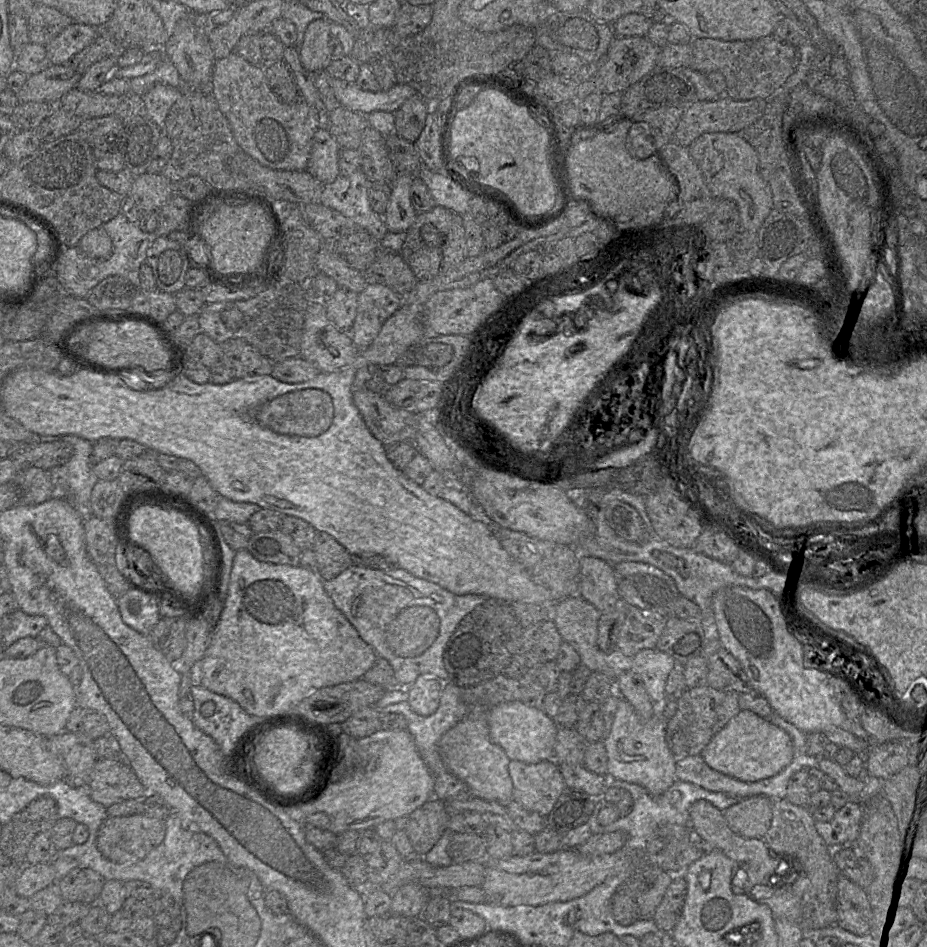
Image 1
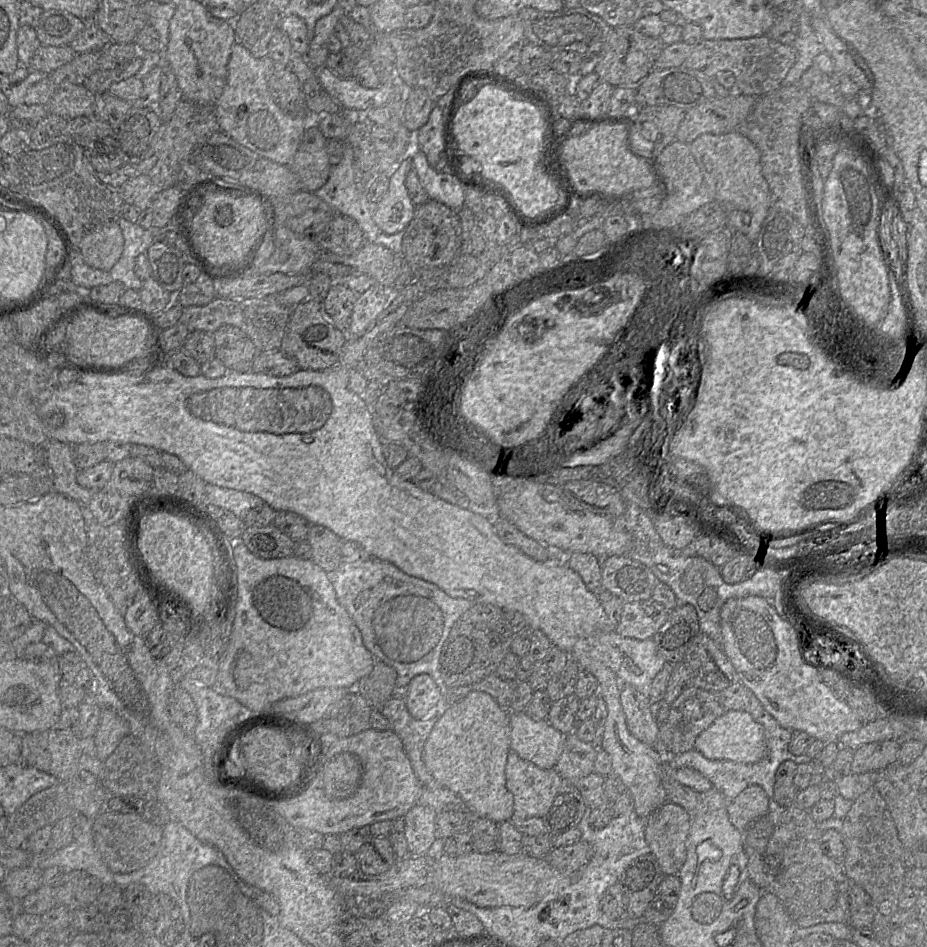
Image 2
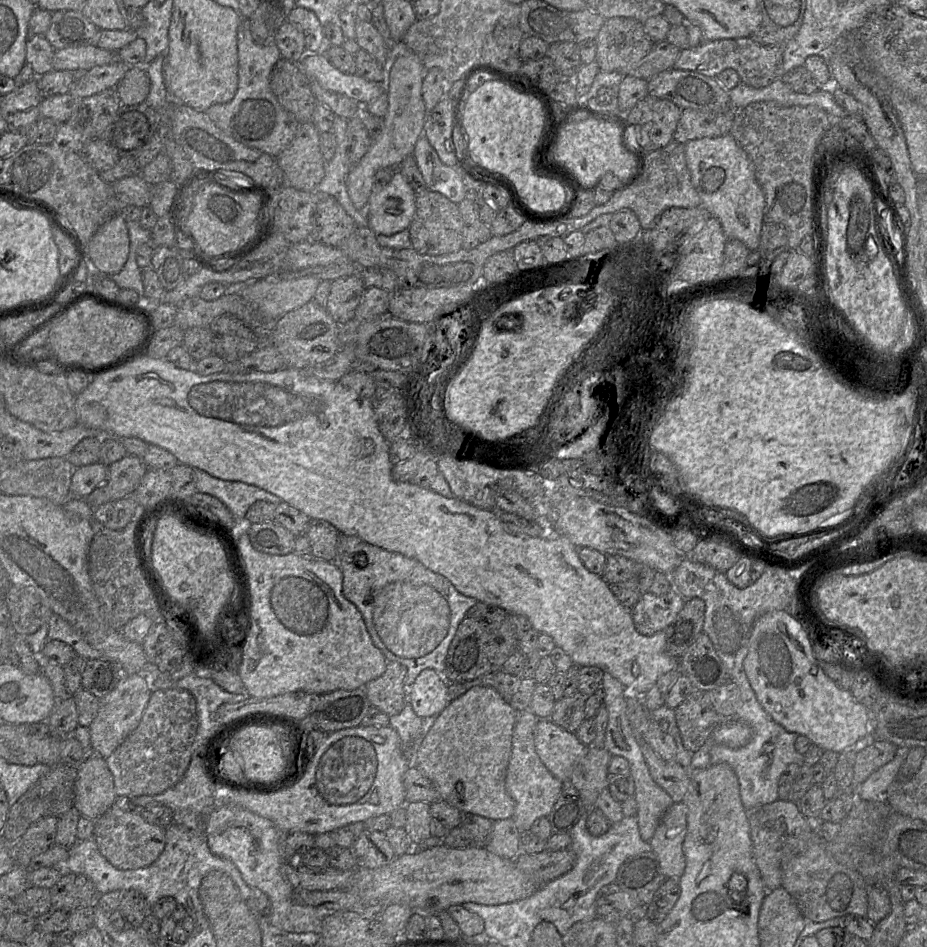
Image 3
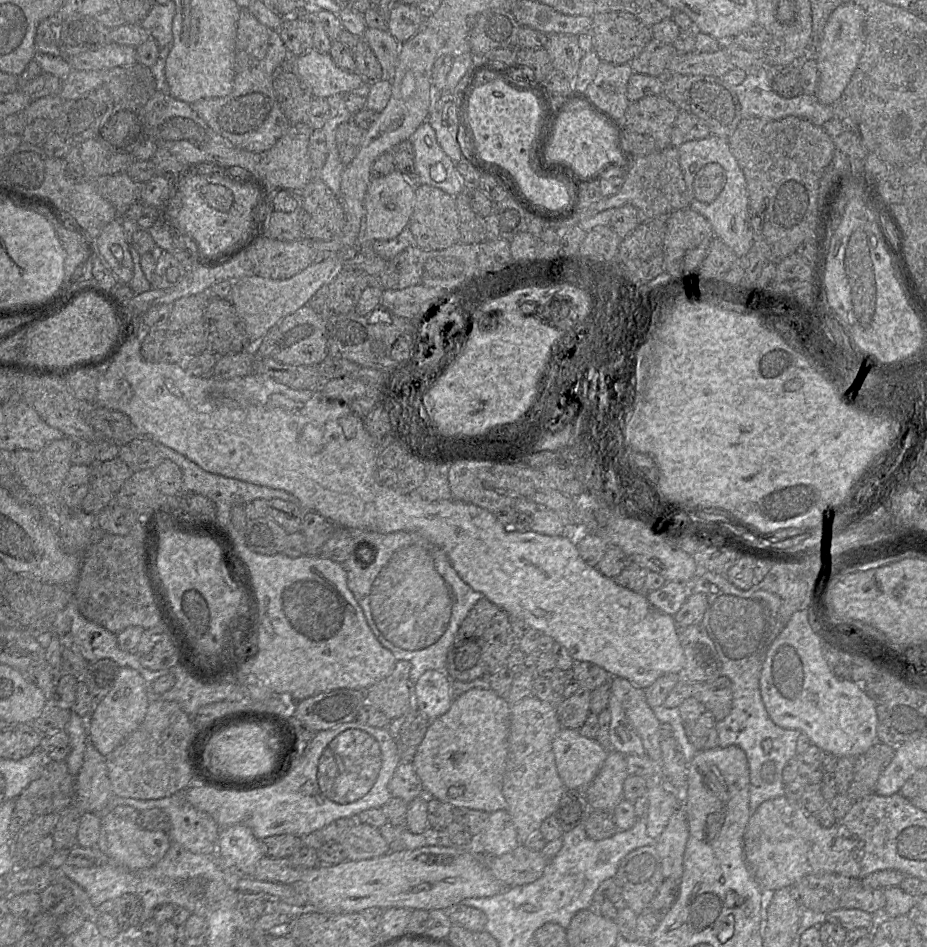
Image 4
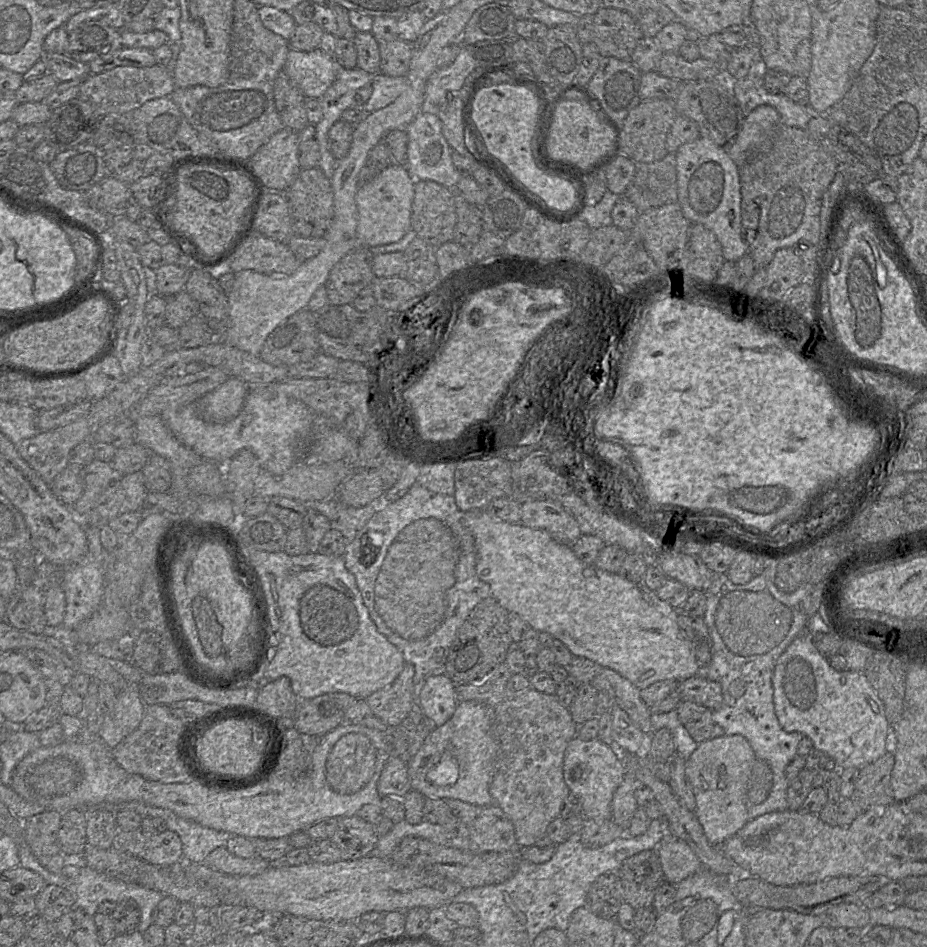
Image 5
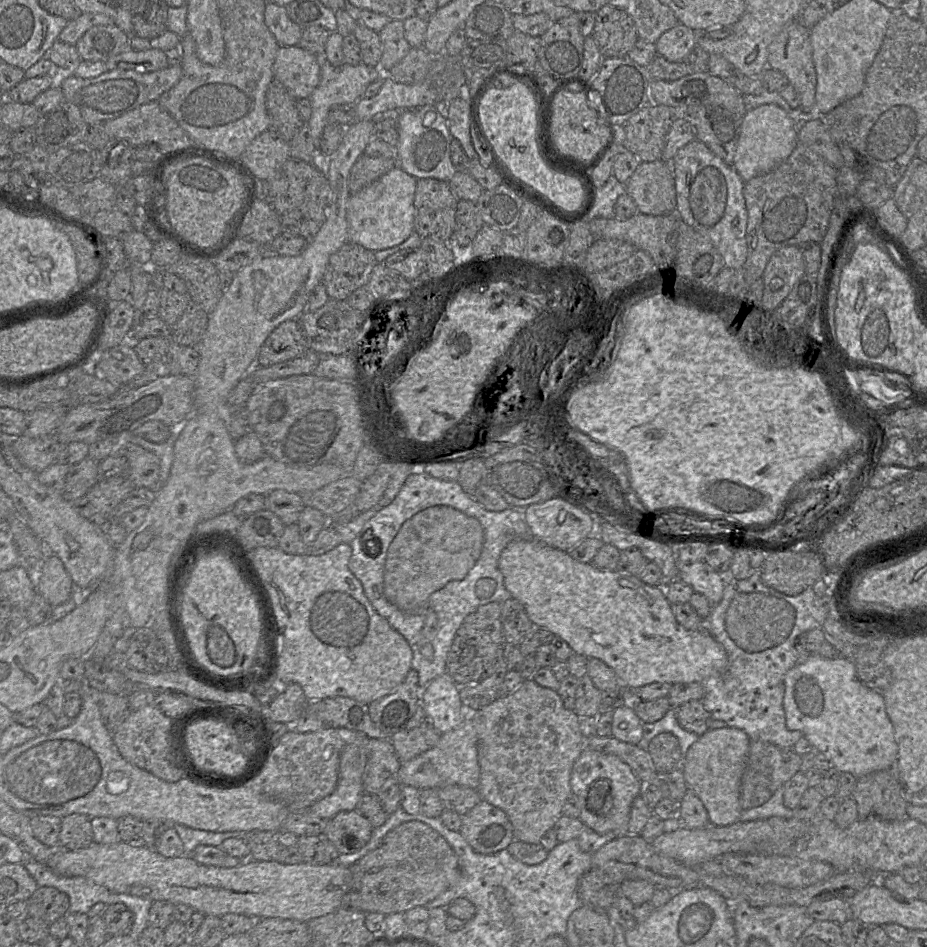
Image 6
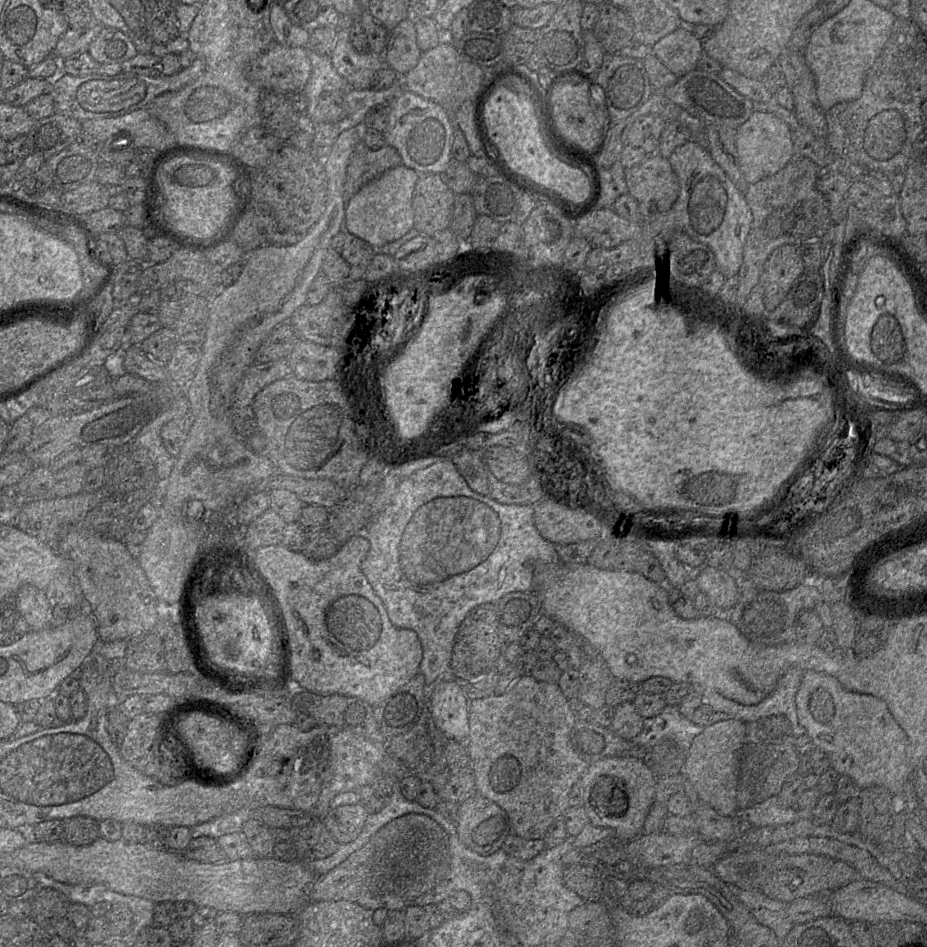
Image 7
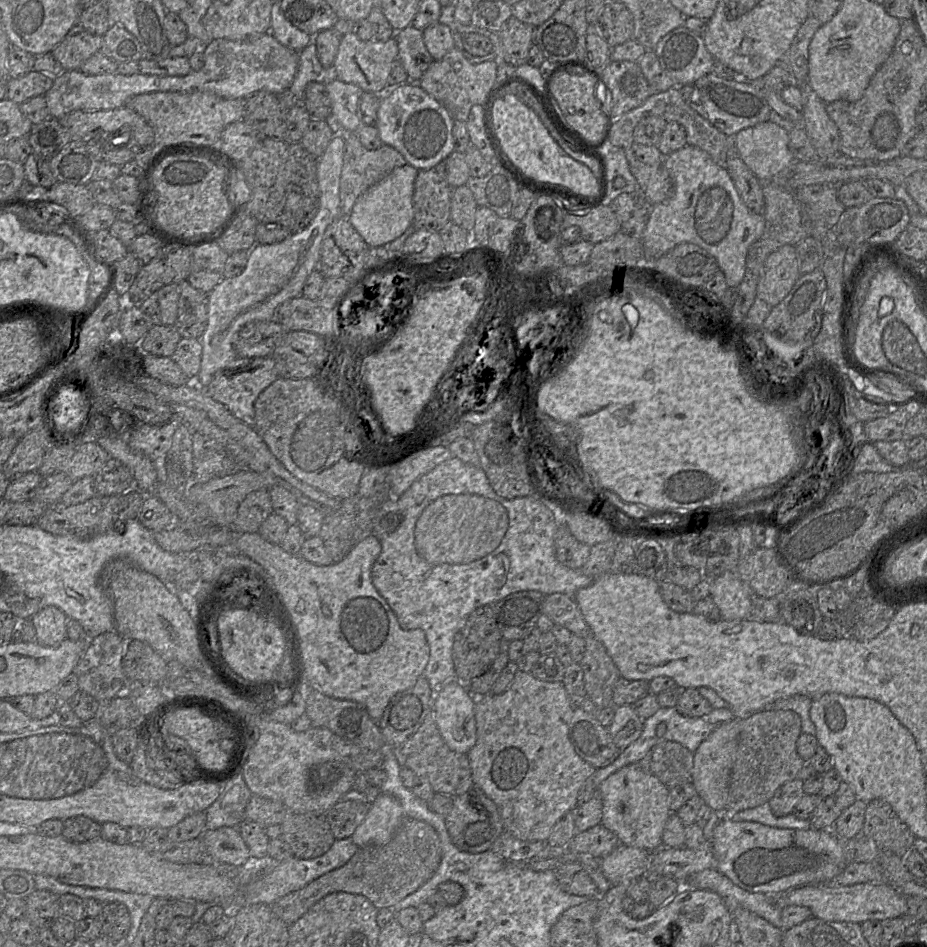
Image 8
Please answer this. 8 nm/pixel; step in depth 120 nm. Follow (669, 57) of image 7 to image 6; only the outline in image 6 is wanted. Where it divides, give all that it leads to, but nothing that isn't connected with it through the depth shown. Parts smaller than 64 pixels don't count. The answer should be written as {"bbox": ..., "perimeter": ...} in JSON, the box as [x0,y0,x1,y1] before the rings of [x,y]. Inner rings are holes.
{"bbox":[655,23,697,62],"perimeter":[[[678,23],[655,42],[656,52],[670,62],[686,62],[696,41],[697,32]]]}

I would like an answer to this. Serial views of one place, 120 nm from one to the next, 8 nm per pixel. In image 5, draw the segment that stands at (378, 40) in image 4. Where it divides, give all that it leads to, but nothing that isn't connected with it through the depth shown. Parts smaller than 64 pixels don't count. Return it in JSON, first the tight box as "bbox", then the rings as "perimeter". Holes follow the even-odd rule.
{"bbox":[378,38,412,77],"perimeter":[[[398,38],[378,43],[380,72],[390,77],[406,76],[412,56],[412,45]]]}

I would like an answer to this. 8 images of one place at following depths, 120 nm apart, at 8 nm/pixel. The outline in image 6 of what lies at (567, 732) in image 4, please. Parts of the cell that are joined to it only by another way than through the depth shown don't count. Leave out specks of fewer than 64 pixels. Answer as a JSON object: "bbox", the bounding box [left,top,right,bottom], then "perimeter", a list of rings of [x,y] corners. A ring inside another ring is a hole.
{"bbox":[570,748,644,834],"perimeter":[[[584,748],[575,761],[570,777],[571,793],[577,796],[580,807],[580,820],[587,829],[598,833],[615,831],[628,834],[627,828],[633,800],[642,793],[644,784],[633,773],[631,767],[614,754]]]}

